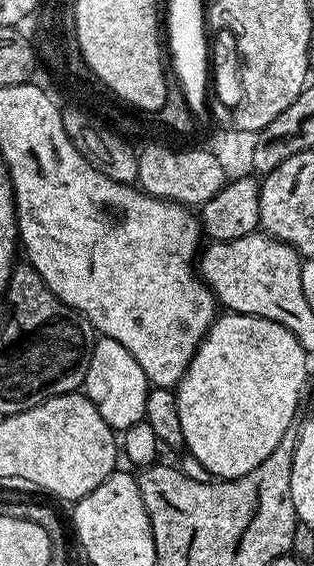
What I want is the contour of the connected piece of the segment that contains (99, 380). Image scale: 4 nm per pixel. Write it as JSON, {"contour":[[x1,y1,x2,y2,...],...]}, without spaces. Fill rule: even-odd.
{"contour":[[98,336,93,343,91,363,87,367,83,392,95,403,99,415,114,431,124,431,135,423,145,419,147,395,151,386,143,367,135,363,135,355,123,347,123,343,115,343,115,339]]}

